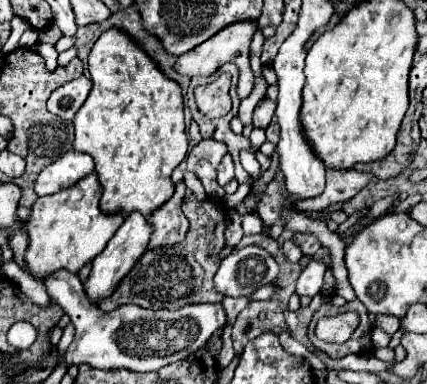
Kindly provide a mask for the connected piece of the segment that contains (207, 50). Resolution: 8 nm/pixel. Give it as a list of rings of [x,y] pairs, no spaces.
[[[236,22],[234,26],[226,26],[226,30],[220,30],[218,34],[214,34],[214,38],[210,38],[210,42],[202,42],[202,46],[196,46],[194,50],[178,56],[178,60],[174,62],[174,70],[180,72],[182,76],[188,76],[188,78],[210,76],[224,62],[234,62],[240,68],[238,96],[246,98],[252,92],[252,82],[254,82],[254,76],[252,76],[252,70],[250,70],[250,60],[248,60],[248,50],[250,50],[250,42],[252,42],[256,28],[258,28],[256,22]]]

